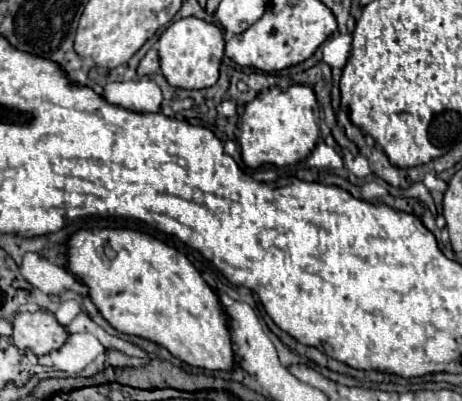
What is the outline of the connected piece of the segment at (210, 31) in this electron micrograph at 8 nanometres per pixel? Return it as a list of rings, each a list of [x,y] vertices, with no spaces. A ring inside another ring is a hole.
[[[184,17],[168,25],[168,29],[160,35],[158,41],[160,67],[164,77],[174,87],[184,89],[204,89],[216,83],[218,67],[224,57],[224,37],[222,31],[198,17]]]

